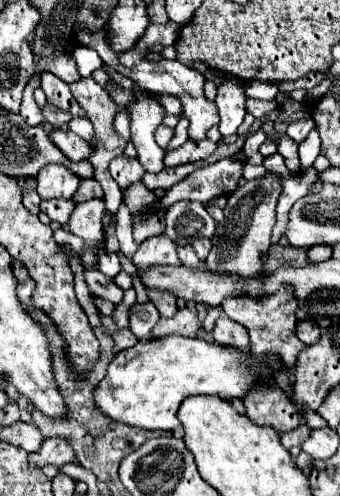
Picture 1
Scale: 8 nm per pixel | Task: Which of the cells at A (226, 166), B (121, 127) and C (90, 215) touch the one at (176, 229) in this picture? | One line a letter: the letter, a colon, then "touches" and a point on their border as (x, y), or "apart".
A: touches (183, 200)
B: apart
C: apart

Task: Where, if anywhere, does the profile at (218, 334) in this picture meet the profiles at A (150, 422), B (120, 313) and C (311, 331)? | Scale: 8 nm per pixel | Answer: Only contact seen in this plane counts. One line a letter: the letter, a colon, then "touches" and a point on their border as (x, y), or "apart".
A: touches (227, 345)
B: apart
C: apart

